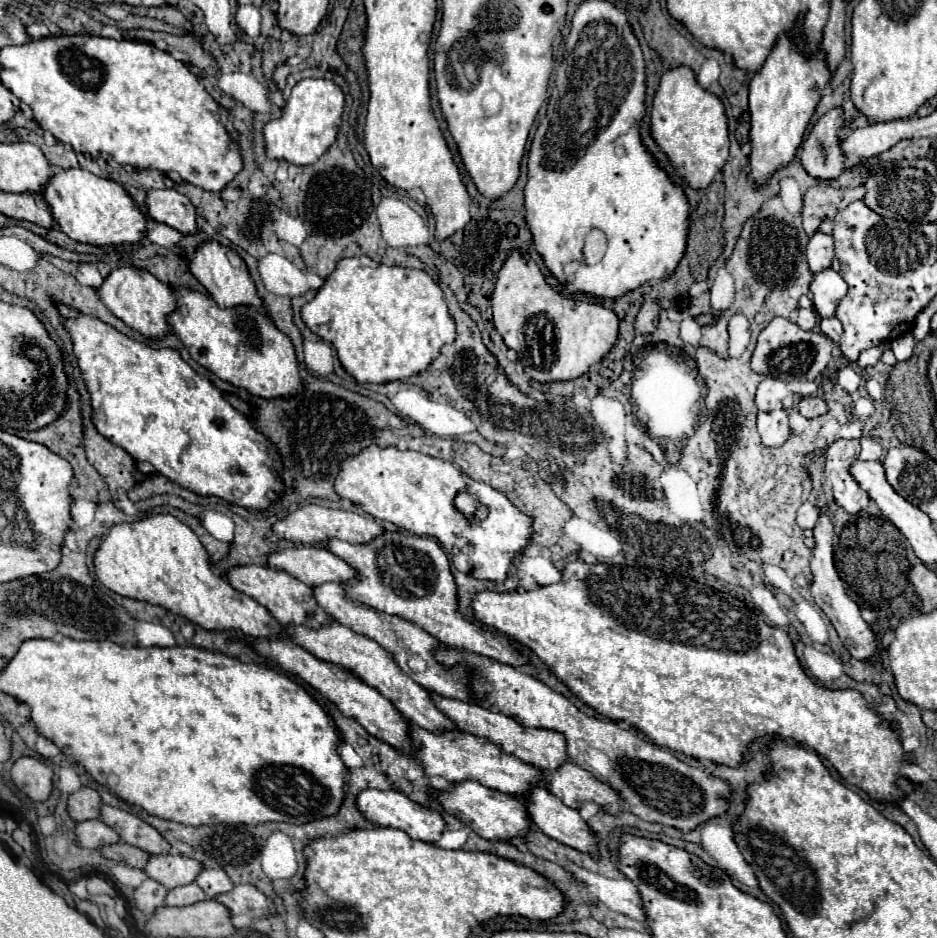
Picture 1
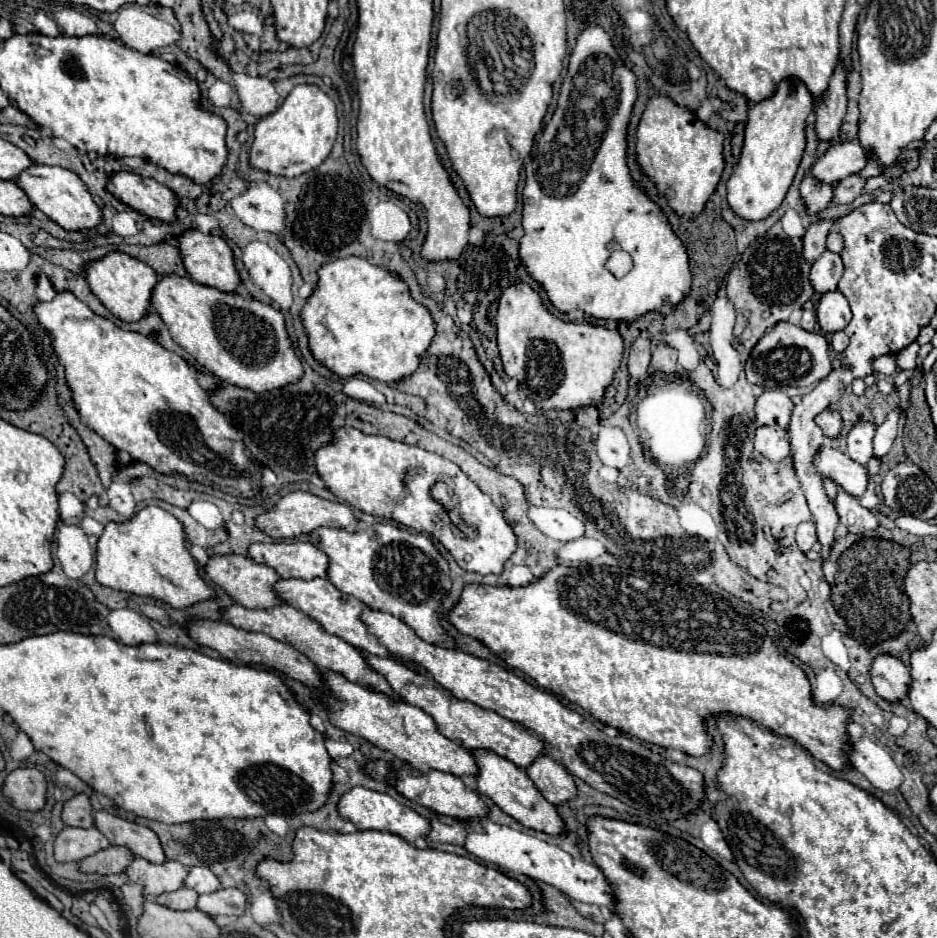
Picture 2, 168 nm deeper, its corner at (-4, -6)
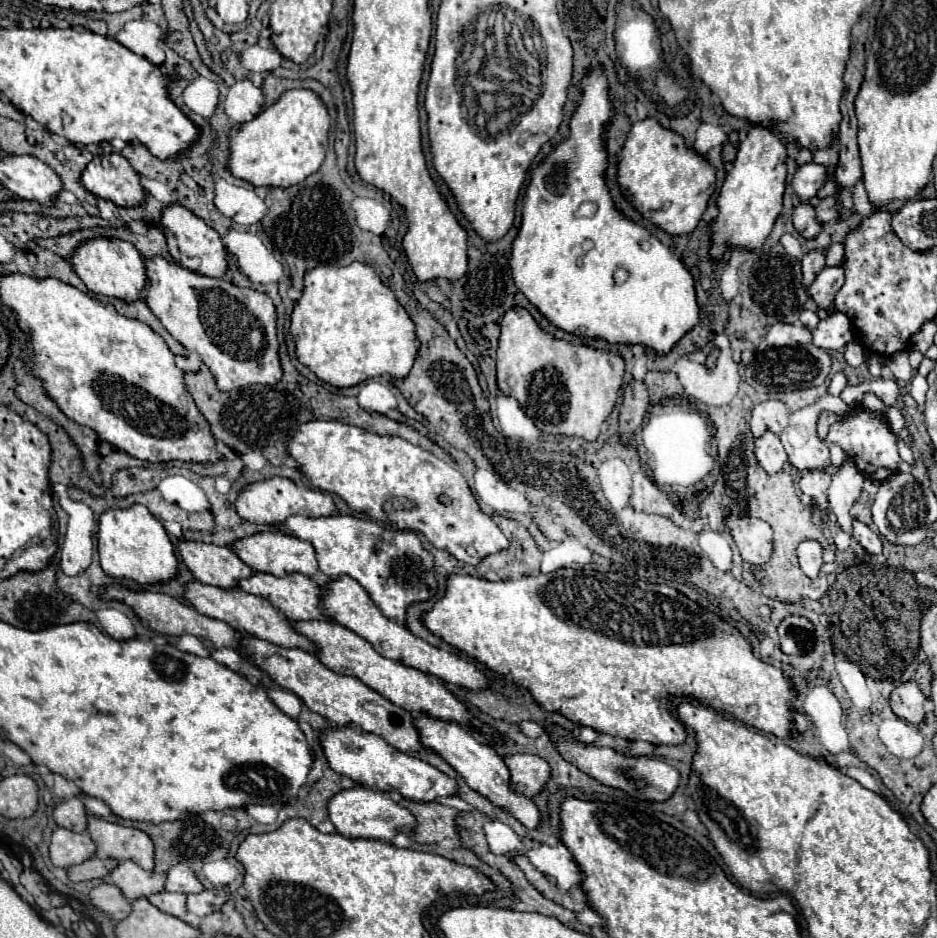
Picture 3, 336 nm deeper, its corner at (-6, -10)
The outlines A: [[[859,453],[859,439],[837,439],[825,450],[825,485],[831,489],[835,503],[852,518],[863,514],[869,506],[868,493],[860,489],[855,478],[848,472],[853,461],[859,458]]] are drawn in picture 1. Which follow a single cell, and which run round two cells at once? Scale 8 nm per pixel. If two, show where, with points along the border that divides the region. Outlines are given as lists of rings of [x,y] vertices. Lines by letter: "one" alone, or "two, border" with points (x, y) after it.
A: one

